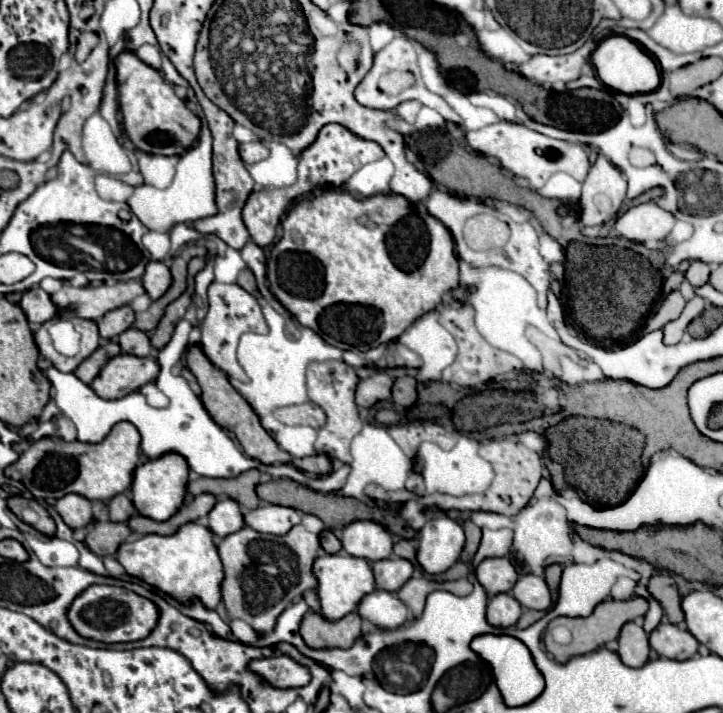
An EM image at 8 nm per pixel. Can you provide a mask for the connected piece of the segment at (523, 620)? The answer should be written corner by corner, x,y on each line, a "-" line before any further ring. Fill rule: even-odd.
524,610
524,614
520,616
520,620
518,620
518,628
528,628
530,624
534,624
536,620
540,620
542,618
542,614
544,612
538,612
538,610

